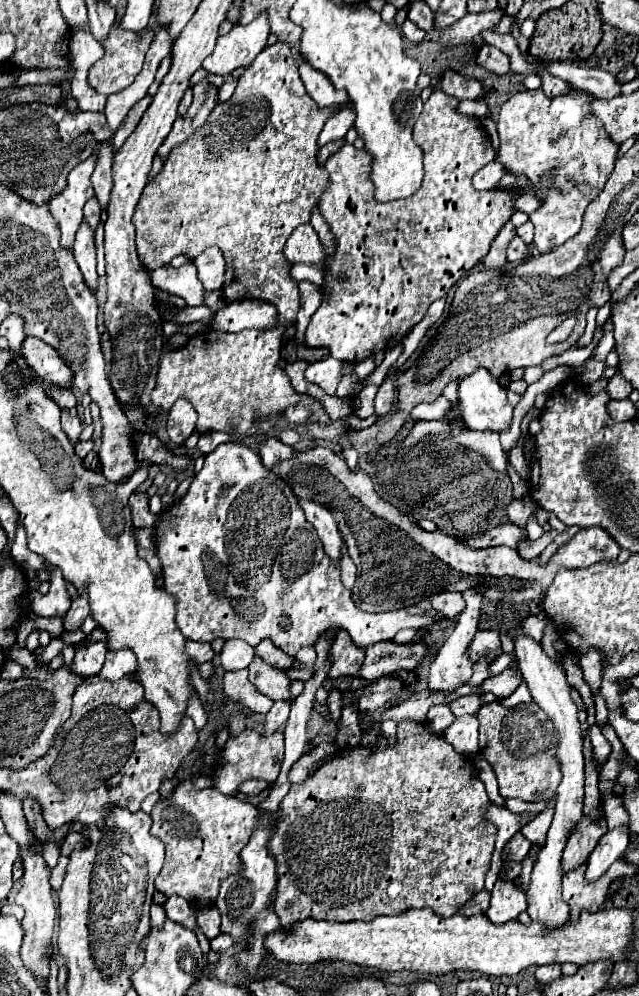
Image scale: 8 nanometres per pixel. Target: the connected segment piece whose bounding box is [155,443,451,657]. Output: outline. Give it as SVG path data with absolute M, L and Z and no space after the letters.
M223 443L219 445L213 453L209 453L205 457L205 465L203 469L195 475L187 495L173 503L171 507L163 509L159 515L159 523L155 525L155 547L157 547L157 555L161 559L161 567L163 567L163 577L165 577L165 589L177 597L177 627L181 629L181 633L191 639L191 641L199 641L199 643L211 643L213 639L221 637L221 639L243 639L247 641L251 647L259 645L263 639L271 639L279 649L283 649L287 655L295 657L297 651L301 647L309 647L315 645L315 637L319 637L319 633L323 633L327 629L327 625L339 625L345 631L349 631L352 641L355 641L357 647L367 649L369 645L375 645L379 641L391 641L395 637L395 633L399 629L405 627L415 627L415 629L443 629L451 625L451 619L447 621L437 621L433 617L427 615L411 615L407 609L399 609L399 611L389 611L389 613L363 613L361 609L357 609L357 605L351 599L349 589L343 587L341 577L339 577L339 565L335 561L331 561L331 557L325 555L323 545L315 533L315 527L303 517L301 507L297 505L297 497L293 495L291 487L275 473L267 471L267 467L263 467L259 455L243 445L243 443Z

